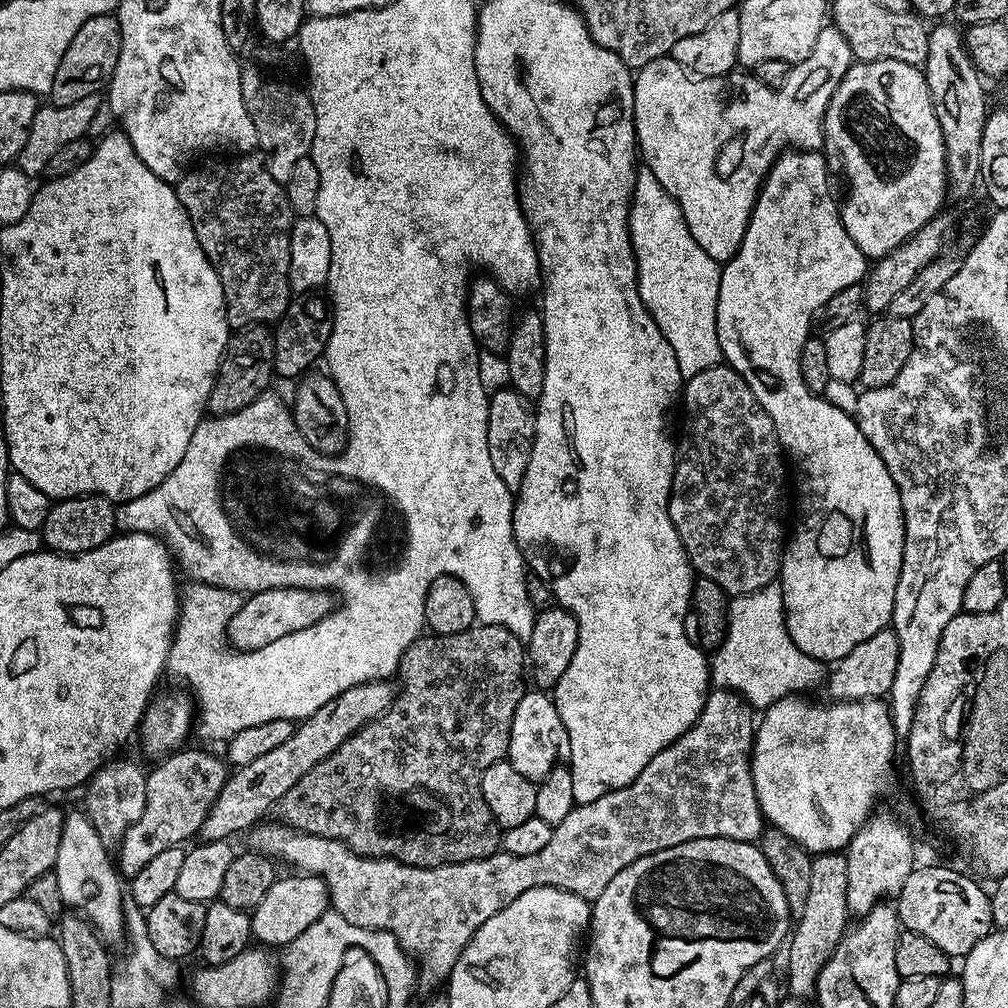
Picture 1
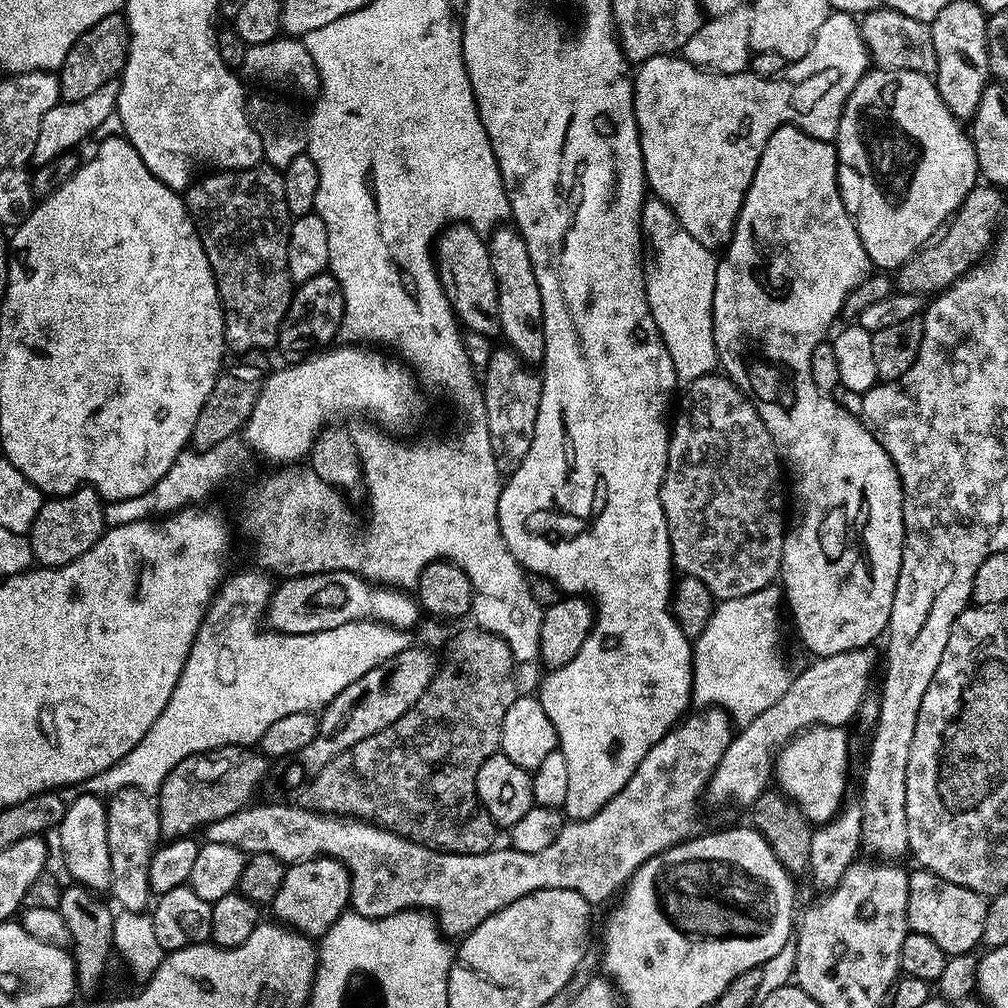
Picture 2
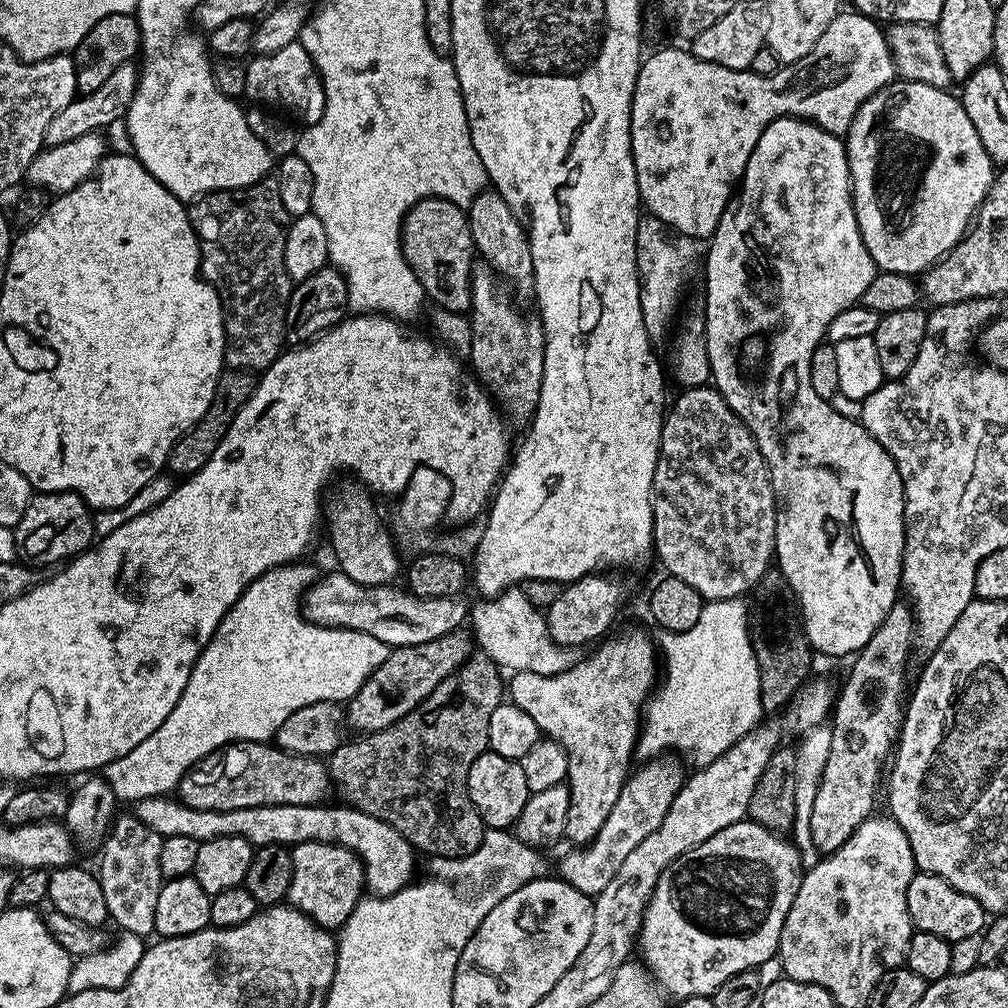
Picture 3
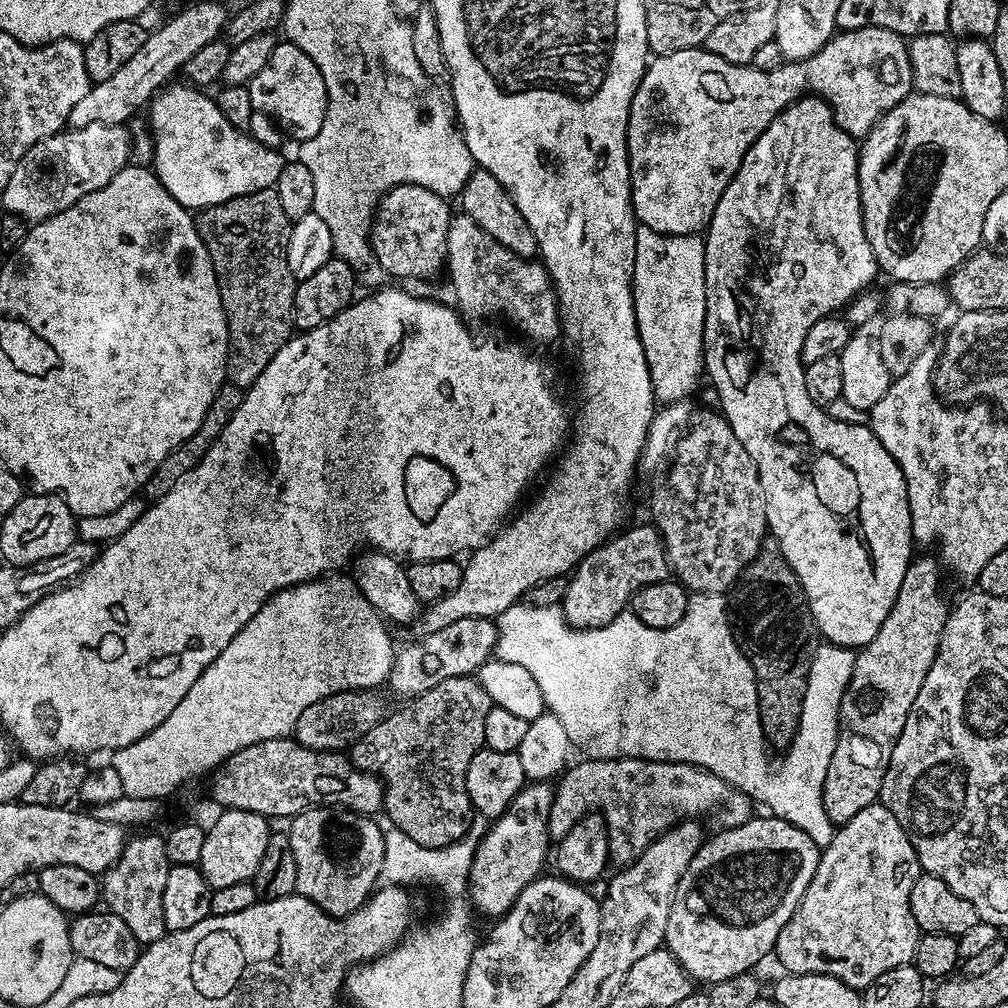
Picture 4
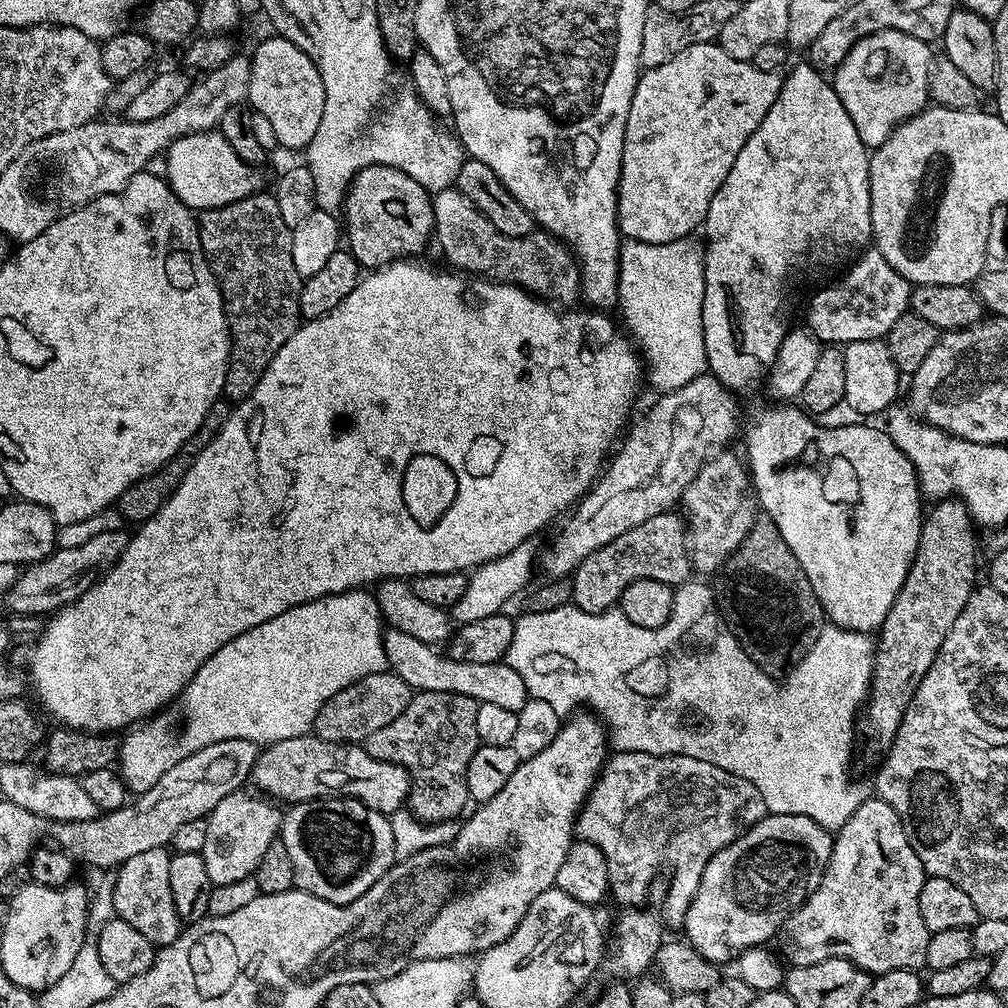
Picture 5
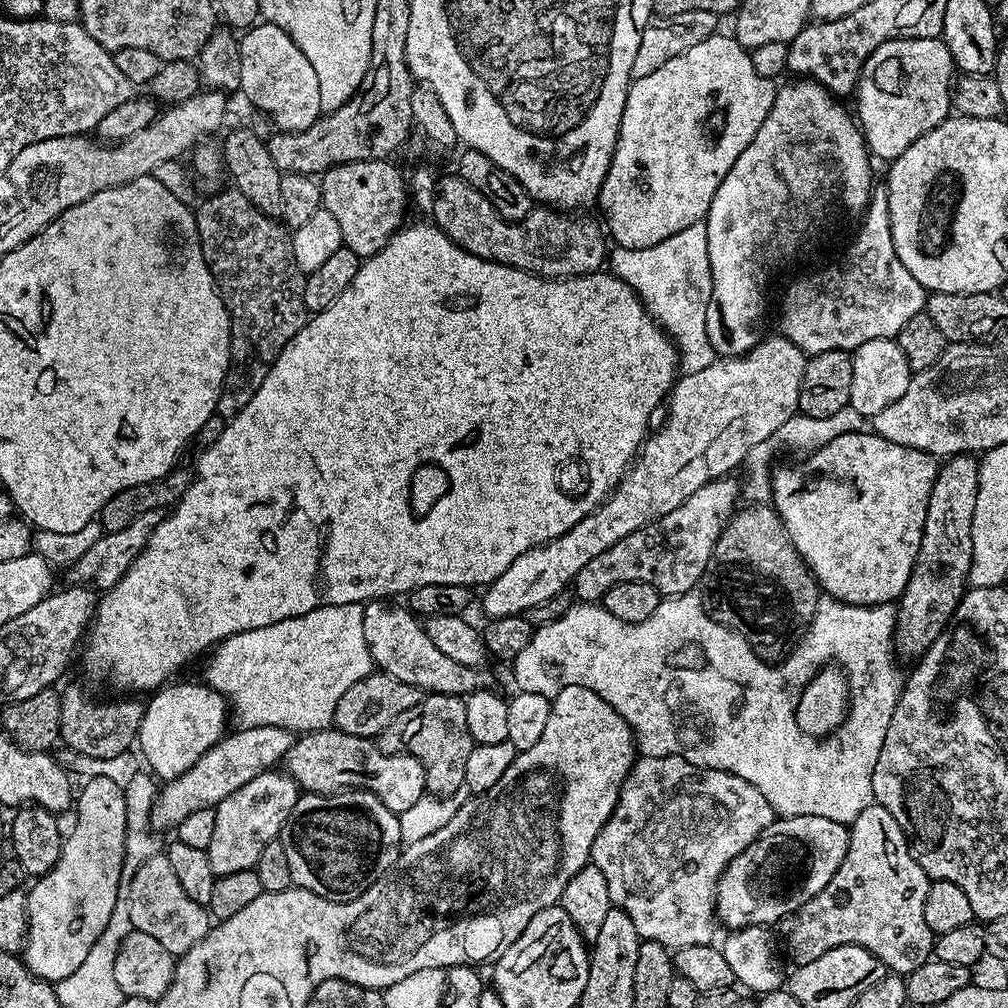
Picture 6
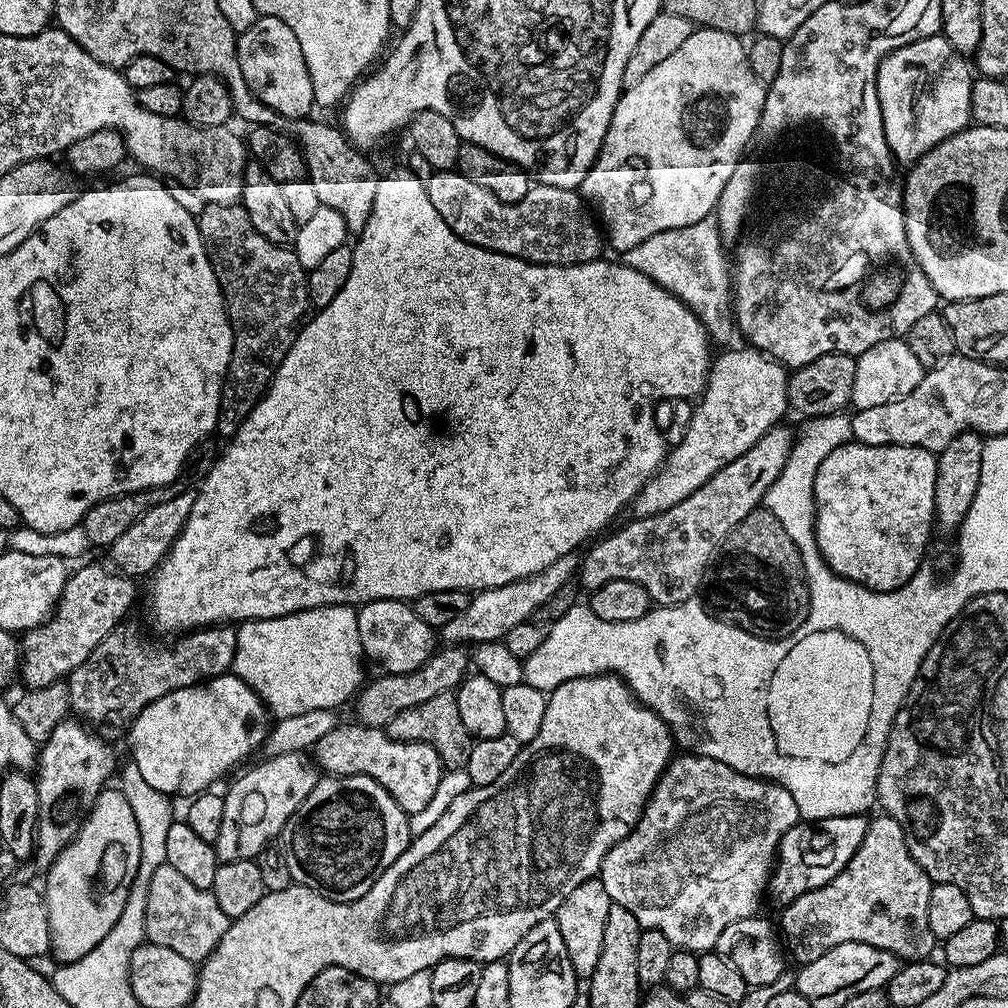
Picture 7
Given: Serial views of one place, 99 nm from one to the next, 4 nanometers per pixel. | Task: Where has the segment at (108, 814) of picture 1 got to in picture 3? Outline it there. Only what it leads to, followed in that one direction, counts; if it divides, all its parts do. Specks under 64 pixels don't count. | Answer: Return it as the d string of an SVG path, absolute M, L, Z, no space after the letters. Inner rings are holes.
M120 814L113 819L102 843L104 849L100 852L98 875L111 923L116 923L120 932L151 937L156 930L154 906L158 906L158 894L165 881L162 874L164 837L150 830L150 826L146 826L146 822L139 820L135 814Z

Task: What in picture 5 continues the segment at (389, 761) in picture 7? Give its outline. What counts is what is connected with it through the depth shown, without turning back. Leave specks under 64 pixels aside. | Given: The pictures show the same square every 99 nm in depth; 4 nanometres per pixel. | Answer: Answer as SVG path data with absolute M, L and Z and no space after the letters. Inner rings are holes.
M315 734L286 738L277 744L267 745L257 755L250 780L253 785L257 784L255 787L263 795L284 806L305 804L321 798L347 798L361 800L366 806L385 814L397 812L398 809L405 807L408 792L412 789L412 780L408 776L408 771L401 764L391 764L385 760L374 758L360 744L326 742Z

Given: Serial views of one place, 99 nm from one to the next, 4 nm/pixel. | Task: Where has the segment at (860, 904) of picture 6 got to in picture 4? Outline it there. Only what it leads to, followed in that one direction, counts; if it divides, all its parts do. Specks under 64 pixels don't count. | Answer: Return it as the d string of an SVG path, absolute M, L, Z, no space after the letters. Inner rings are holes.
M877 802L866 806L866 810L858 810L858 814L854 814L854 818L850 818L850 822L841 824L835 829L830 846L822 849L818 870L814 874L814 878L810 878L810 886L806 886L806 894L802 894L790 922L786 922L786 926L782 926L782 930L778 934L774 956L780 959L780 964L784 967L783 971L788 974L826 974L846 982L846 986L863 990L870 986L870 982L874 982L874 978L878 978L878 974L886 974L886 970L894 970L894 966L913 963L922 933L920 927L914 922L914 914L910 910L910 890L914 890L914 882L920 875L922 875L922 869L914 846L908 835L902 830L898 818L894 818L894 814L890 814L886 805Z

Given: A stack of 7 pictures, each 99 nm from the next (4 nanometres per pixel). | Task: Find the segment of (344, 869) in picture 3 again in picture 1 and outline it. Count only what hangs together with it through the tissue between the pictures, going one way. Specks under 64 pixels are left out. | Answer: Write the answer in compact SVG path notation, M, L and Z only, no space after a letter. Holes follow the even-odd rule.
M292 874L296 876L281 875L270 886L270 894L258 902L258 906L252 909L253 937L261 945L273 946L272 944L284 944L290 946L306 926L314 926L318 918L322 918L324 912L329 911L330 901L328 898L328 887L320 876L309 876L307 874Z

